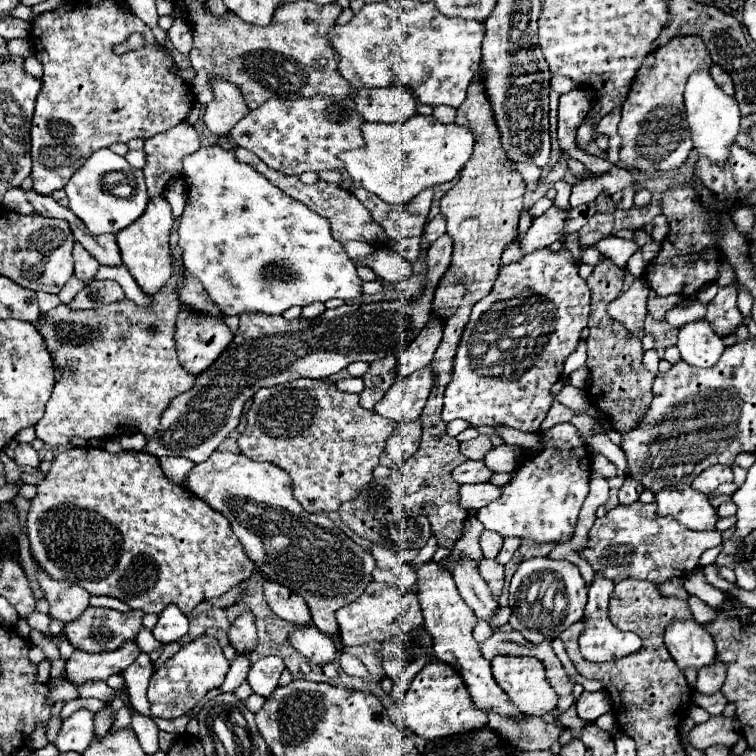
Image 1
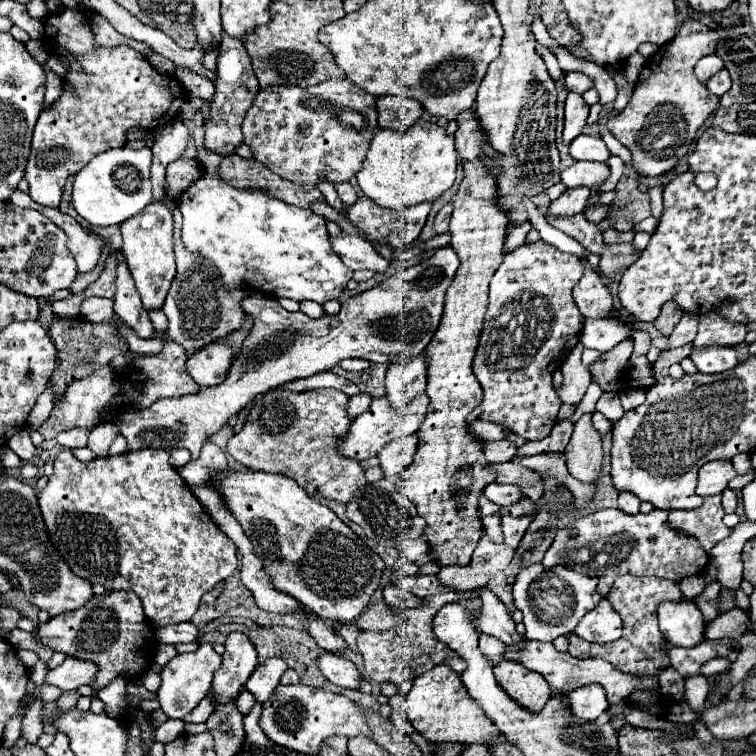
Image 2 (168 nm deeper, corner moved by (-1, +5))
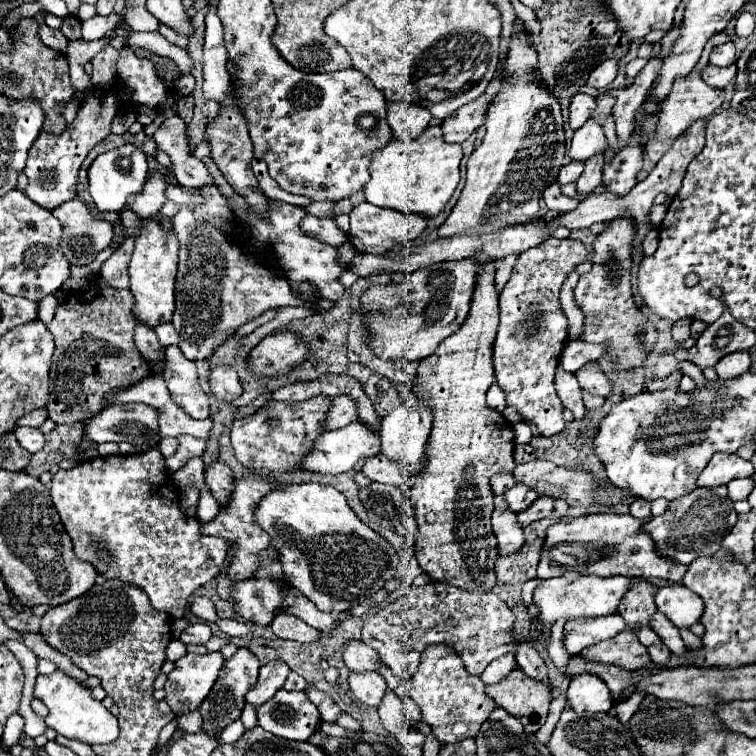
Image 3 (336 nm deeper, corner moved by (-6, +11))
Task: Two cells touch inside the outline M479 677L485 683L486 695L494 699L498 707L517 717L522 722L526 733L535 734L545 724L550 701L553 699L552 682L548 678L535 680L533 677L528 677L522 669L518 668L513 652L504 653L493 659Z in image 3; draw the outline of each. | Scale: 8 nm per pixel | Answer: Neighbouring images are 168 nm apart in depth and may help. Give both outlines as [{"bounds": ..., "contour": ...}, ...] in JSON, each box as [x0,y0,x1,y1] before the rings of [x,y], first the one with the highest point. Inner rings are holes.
[{"bounds":[479,652,518,685],"contour":[[[513,652],[504,653],[504,655],[493,659],[479,677],[482,679],[482,682],[485,683],[485,685],[490,685],[497,683],[497,681],[501,681],[502,678],[508,676],[508,673],[513,672],[513,669],[517,668],[518,664]]]},{"bounds":[485,668,552,734],"contour":[[[517,668],[501,681],[485,685],[485,692],[498,707],[517,717],[526,733],[535,734],[547,720],[552,687],[550,679],[535,680]]]}]

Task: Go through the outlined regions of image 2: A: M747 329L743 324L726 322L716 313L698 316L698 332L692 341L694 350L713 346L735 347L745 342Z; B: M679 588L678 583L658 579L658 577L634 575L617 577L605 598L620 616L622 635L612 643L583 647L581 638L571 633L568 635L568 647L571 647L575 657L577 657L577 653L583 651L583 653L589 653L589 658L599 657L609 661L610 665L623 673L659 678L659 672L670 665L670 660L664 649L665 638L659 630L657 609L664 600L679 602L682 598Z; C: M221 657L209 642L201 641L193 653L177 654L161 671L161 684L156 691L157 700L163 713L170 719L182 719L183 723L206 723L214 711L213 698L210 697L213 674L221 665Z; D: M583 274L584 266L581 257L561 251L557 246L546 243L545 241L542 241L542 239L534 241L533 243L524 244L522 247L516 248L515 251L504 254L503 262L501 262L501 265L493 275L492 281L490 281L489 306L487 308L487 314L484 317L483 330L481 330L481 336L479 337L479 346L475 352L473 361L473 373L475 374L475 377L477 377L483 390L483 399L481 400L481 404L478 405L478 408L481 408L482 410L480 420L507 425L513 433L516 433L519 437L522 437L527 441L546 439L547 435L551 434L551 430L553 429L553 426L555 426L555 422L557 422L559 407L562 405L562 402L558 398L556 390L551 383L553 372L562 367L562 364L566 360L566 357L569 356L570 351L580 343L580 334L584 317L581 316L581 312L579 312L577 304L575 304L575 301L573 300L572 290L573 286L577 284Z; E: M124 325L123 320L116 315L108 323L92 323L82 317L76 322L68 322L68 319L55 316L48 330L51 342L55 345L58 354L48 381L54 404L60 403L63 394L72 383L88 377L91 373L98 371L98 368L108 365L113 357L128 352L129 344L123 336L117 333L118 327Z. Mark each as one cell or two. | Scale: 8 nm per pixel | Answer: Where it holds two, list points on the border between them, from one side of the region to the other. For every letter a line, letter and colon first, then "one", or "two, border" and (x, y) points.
A: one
B: one
C: two, border (209, 696), (205, 696), (182, 719)
D: one
E: one

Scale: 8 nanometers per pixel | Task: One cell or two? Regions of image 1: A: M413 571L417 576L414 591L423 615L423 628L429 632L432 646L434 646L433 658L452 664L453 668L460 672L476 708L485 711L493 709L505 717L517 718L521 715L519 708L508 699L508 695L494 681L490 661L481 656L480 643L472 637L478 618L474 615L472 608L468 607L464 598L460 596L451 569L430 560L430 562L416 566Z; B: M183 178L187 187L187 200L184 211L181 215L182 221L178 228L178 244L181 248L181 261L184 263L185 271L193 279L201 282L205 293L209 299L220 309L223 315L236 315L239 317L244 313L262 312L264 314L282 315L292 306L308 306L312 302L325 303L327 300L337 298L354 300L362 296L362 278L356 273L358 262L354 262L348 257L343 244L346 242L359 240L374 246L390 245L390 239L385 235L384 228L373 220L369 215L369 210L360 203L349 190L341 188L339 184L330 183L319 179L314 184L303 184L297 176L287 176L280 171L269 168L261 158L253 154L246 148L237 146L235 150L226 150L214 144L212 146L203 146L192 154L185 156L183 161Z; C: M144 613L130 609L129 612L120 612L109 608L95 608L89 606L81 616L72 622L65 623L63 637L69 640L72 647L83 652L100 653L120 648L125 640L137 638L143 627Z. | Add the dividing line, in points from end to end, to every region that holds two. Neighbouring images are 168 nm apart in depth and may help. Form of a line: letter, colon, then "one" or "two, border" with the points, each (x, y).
A: one
B: two, border (235, 150), (238, 159), (321, 215), (329, 224), (331, 235), (342, 244)
C: one

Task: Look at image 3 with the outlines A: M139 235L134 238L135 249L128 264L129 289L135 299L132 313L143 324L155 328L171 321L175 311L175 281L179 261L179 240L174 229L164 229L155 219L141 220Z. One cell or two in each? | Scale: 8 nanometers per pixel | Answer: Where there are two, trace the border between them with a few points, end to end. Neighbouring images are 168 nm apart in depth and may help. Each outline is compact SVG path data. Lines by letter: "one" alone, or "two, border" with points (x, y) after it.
A: one

